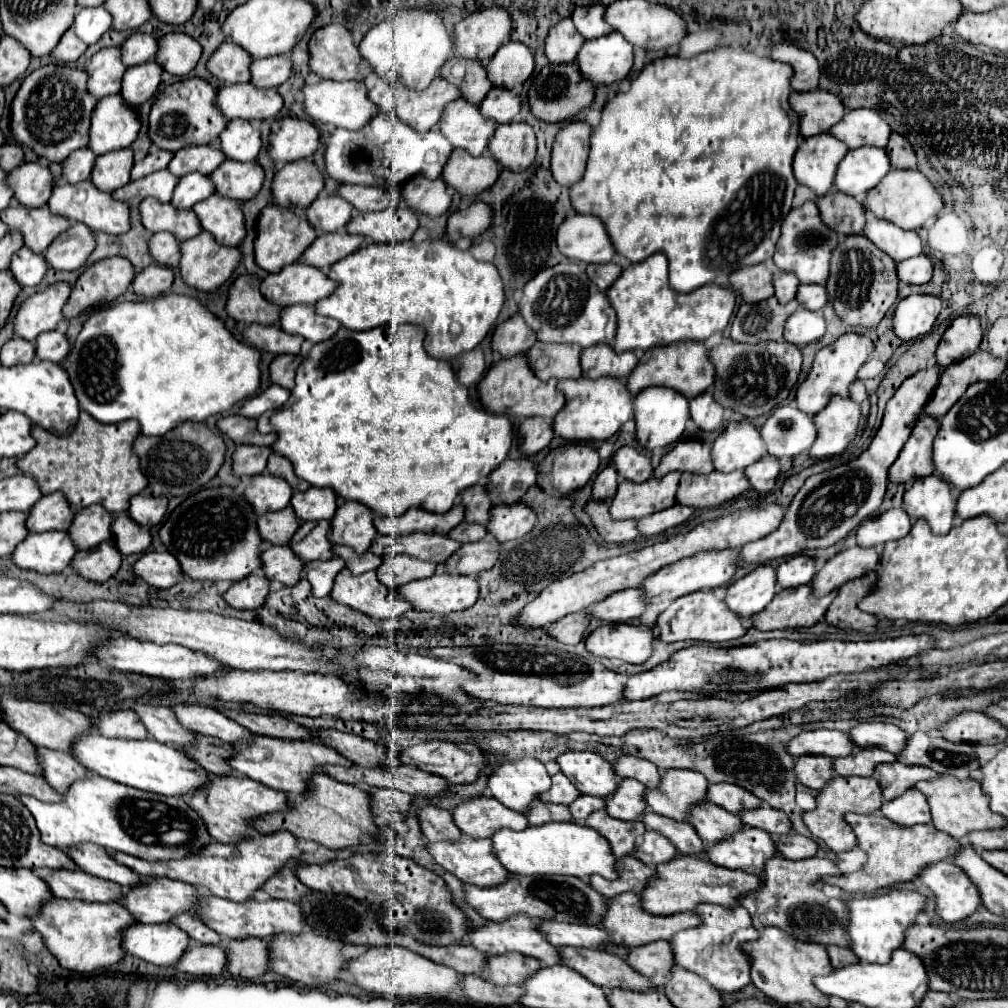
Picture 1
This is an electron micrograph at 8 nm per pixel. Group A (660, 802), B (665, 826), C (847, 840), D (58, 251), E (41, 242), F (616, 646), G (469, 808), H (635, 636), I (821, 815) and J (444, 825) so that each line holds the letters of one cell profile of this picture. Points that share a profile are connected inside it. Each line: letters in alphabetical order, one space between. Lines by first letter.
A
B
C I
D
E
F H
G
J

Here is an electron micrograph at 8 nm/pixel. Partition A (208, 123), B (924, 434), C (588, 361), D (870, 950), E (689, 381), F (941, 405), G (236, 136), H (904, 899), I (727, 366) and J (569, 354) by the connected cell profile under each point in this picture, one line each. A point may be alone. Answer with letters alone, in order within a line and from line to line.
A
B
C
D H
E
F
G
I
J

